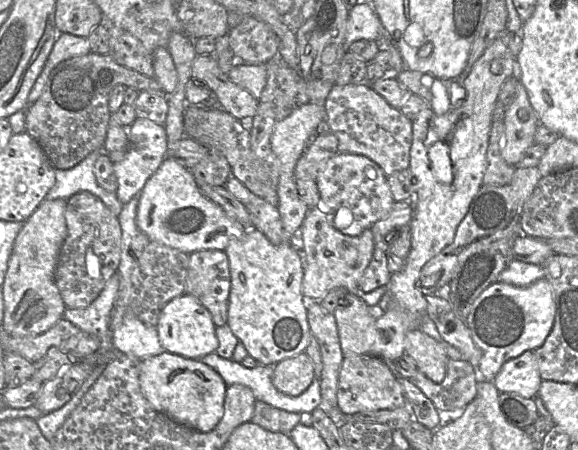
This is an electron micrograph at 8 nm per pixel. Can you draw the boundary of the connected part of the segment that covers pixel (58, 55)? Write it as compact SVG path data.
M61 33L54 42L52 50L40 75L36 79L27 102L32 105L42 94L51 71L62 61L75 56L82 56L90 52L87 37L75 36L69 33Z

